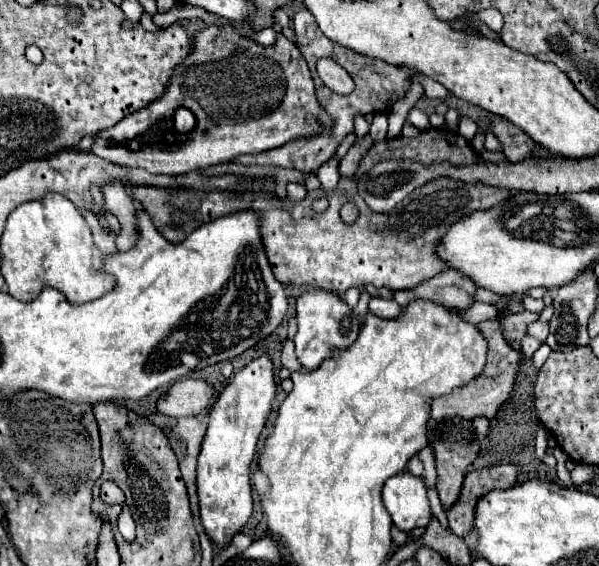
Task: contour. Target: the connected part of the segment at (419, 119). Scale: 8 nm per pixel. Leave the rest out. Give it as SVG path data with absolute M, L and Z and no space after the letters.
M411 109L409 113L407 113L407 121L411 123L411 125L415 125L417 129L421 129L421 131L427 131L431 125L429 125L429 117L423 113L423 111L419 111L419 109Z

